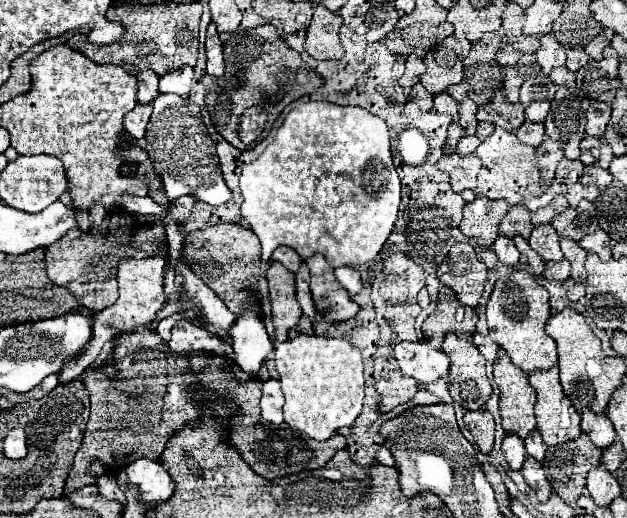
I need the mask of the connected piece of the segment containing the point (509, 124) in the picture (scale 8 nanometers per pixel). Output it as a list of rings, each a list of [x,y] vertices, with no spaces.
[[[497,97],[487,105],[477,105],[477,121],[489,121],[507,131],[519,129],[525,121],[523,105],[519,103],[519,99],[509,101],[509,99]]]

